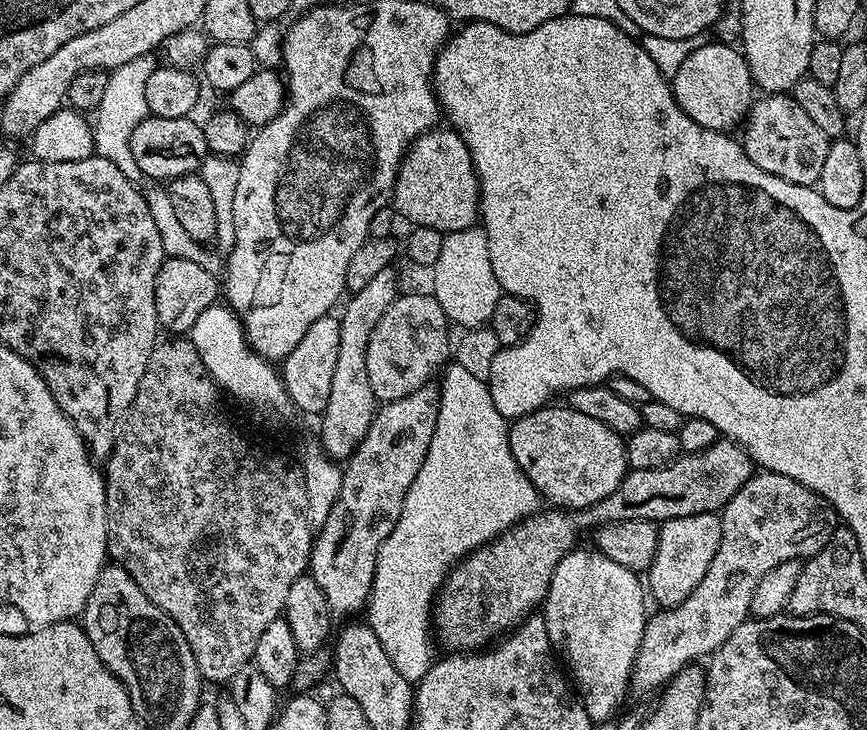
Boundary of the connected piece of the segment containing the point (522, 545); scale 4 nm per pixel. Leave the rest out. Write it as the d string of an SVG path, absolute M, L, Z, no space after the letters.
M721 438L715 444L704 448L700 452L681 454L675 460L658 470L631 469L627 476L618 482L614 494L606 494L598 502L594 502L588 508L576 511L568 510L541 510L525 520L515 524L514 527L505 530L488 544L476 548L463 560L456 561L452 565L443 585L434 597L434 636L449 653L474 652L483 650L493 642L512 631L525 620L533 615L543 605L544 597L548 595L550 578L554 578L554 570L558 562L568 552L577 547L576 535L580 527L591 529L601 524L613 524L619 520L654 520L663 522L674 518L686 518L694 514L706 514L707 512L719 513L746 486L746 482L754 475L754 461L746 449L740 447L734 440Z

